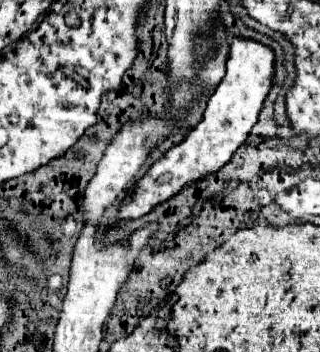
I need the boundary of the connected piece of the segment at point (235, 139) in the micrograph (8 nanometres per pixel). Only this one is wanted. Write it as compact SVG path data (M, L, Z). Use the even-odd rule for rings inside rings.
M232 37L232 49L228 57L228 71L216 91L210 95L202 121L186 135L186 139L172 147L150 171L136 183L134 191L120 205L120 219L136 219L146 215L158 203L164 203L176 195L184 185L194 183L218 167L230 161L234 151L246 143L252 127L258 123L258 115L272 89L274 81L274 51L254 39Z

